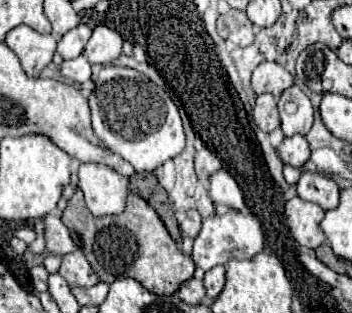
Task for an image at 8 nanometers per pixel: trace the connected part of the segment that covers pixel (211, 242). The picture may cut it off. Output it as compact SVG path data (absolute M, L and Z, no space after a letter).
M229 210L223 216L215 214L215 216L203 220L203 226L201 226L199 236L195 238L191 256L193 256L195 266L201 268L203 272L207 272L213 266L227 264L233 258L249 260L249 258L257 256L261 250L263 250L263 232L261 232L259 220L249 212L233 212L233 210Z

